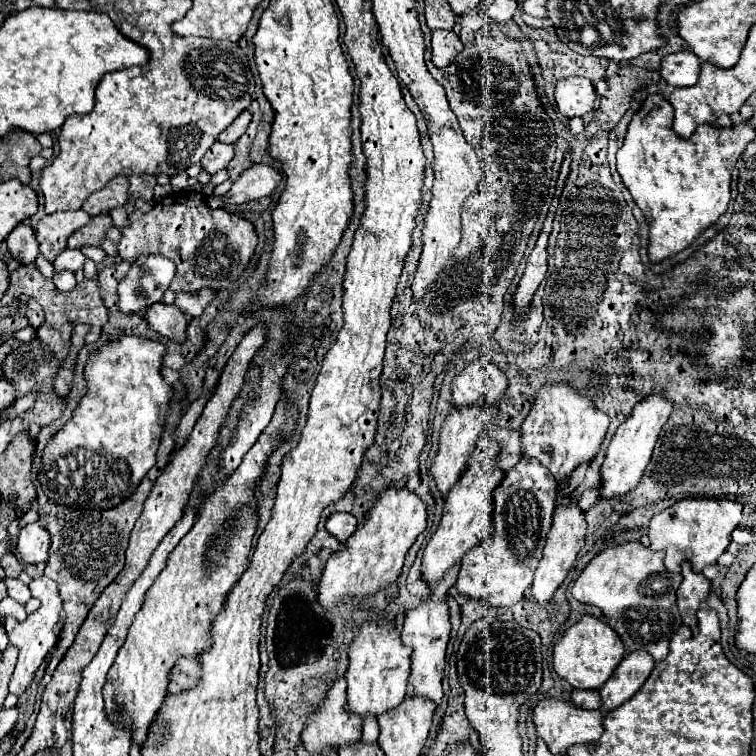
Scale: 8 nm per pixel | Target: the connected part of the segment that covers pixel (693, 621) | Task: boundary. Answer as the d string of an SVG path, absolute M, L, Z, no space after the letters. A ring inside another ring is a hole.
M683 562L683 582L677 590L677 606L683 618L683 624L691 628L691 632L697 632L697 610L699 604L709 596L711 582L703 576L691 570L691 564Z

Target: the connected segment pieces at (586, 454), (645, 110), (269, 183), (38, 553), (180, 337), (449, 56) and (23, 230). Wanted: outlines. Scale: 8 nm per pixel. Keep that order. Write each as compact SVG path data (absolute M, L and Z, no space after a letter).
M565 380L545 384L537 392L535 406L521 426L525 448L523 456L535 456L543 466L551 470L557 480L569 478L579 464L597 456L599 446L607 434L607 426L609 416L599 410L591 398L579 394L571 384Z
M651 94L641 110L633 116L625 142L617 152L617 172L621 174L623 184L631 192L635 204L641 208L647 224L649 224L649 246L647 254L651 262L661 262L677 252L685 250L695 242L695 238L713 226L721 214L725 214L729 206L729 182L731 182L731 170L745 150L745 146L755 138L755 130L749 126L749 122L743 122L735 128L715 128L711 124L699 126L697 134L689 140L679 138L673 132L673 108L667 98Z
M255 164L247 168L231 186L231 190L225 194L221 208L229 204L243 204L251 202L263 196L269 196L281 182L281 174L267 164Z
M31 522L21 528L17 538L17 550L27 564L39 564L49 560L49 532L41 522Z
M163 302L151 304L145 308L143 318L153 332L157 332L169 340L175 340L175 342L185 342L187 318L173 304L171 306L167 306Z
M431 30L431 52L433 64L443 68L451 64L451 60L463 50L459 36L451 30Z
M19 224L9 236L7 236L7 248L15 260L21 264L31 264L39 256L39 246L35 240L35 232L31 226Z

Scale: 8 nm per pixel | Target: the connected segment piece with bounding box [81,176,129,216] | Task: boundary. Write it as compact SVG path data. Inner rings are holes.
M117 176L105 184L105 188L93 192L83 202L81 210L85 210L89 216L97 216L101 212L109 212L109 208L125 206L129 200L129 182L125 176Z

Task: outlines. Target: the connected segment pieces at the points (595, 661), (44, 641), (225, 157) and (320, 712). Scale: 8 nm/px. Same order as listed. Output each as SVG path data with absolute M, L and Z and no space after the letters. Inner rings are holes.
M585 614L577 624L567 628L553 646L553 670L559 678L567 680L577 690L599 690L623 660L623 656L625 646L617 632L599 618Z
M47 576L37 578L37 580L31 580L29 590L31 590L31 596L33 598L39 598L41 600L41 608L37 612L29 614L25 618L25 622L17 622L11 616L5 620L5 630L9 634L9 642L19 648L19 660L17 660L17 666L15 666L15 672L11 676L11 684L9 684L9 692L15 694L15 696L21 696L27 690L27 686L31 684L37 668L43 664L45 656L55 646L55 642L57 642L55 630L57 630L57 624L59 624L59 618L61 618L61 610L63 610L63 602L61 602L57 584L51 582Z
M215 142L209 150L207 150L207 154L201 158L201 170L203 172L207 172L207 174L215 174L215 172L219 172L219 170L223 170L229 162L231 162L231 158L233 158L233 146L229 146L229 144L223 144L223 142Z
M337 678L333 682L333 686L325 692L323 700L319 704L313 706L313 710L307 714L307 724L301 732L301 740L305 744L305 748L309 752L319 754L325 746L341 746L341 744L349 744L349 742L357 742L361 740L361 716L353 714L347 706L347 682L345 678Z

